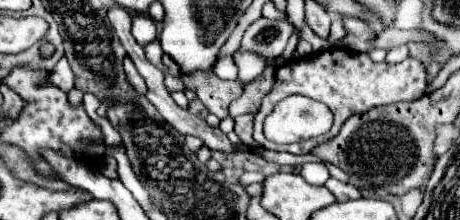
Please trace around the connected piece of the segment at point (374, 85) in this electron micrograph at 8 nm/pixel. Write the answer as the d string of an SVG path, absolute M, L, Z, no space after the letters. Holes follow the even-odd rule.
M330 48L330 50L320 52L314 58L304 58L304 60L290 62L290 64L284 64L280 68L276 68L274 88L272 88L270 94L264 96L262 106L260 106L260 110L256 114L256 120L254 120L254 140L260 146L264 146L266 150L284 150L284 152L290 152L290 154L308 154L312 148L318 146L314 142L326 142L326 140L334 138L340 132L342 124L350 116L362 114L362 112L368 112L370 108L386 106L386 104L392 104L392 102L412 102L412 100L418 100L420 96L424 96L426 84L428 84L426 70L424 70L422 62L418 62L414 58L406 58L404 62L400 62L396 66L390 66L386 62L376 64L366 54L354 56L348 50ZM292 94L300 94L300 96L308 96L312 100L324 102L332 110L332 114L334 114L334 124L320 138L310 138L306 142L290 144L290 146L278 146L278 144L266 140L266 136L262 132L262 124L264 124L264 118L272 112L272 108L280 100L284 100L286 96L292 96Z

